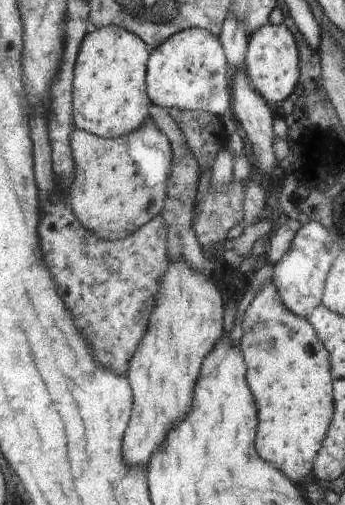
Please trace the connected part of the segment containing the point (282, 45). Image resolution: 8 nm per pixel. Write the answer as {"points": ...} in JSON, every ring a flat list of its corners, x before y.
{"points":[[266,23,260,27,249,37,244,69,252,87,266,101,266,105,280,103,290,93,294,94,298,83,298,47,292,33,282,24]]}

